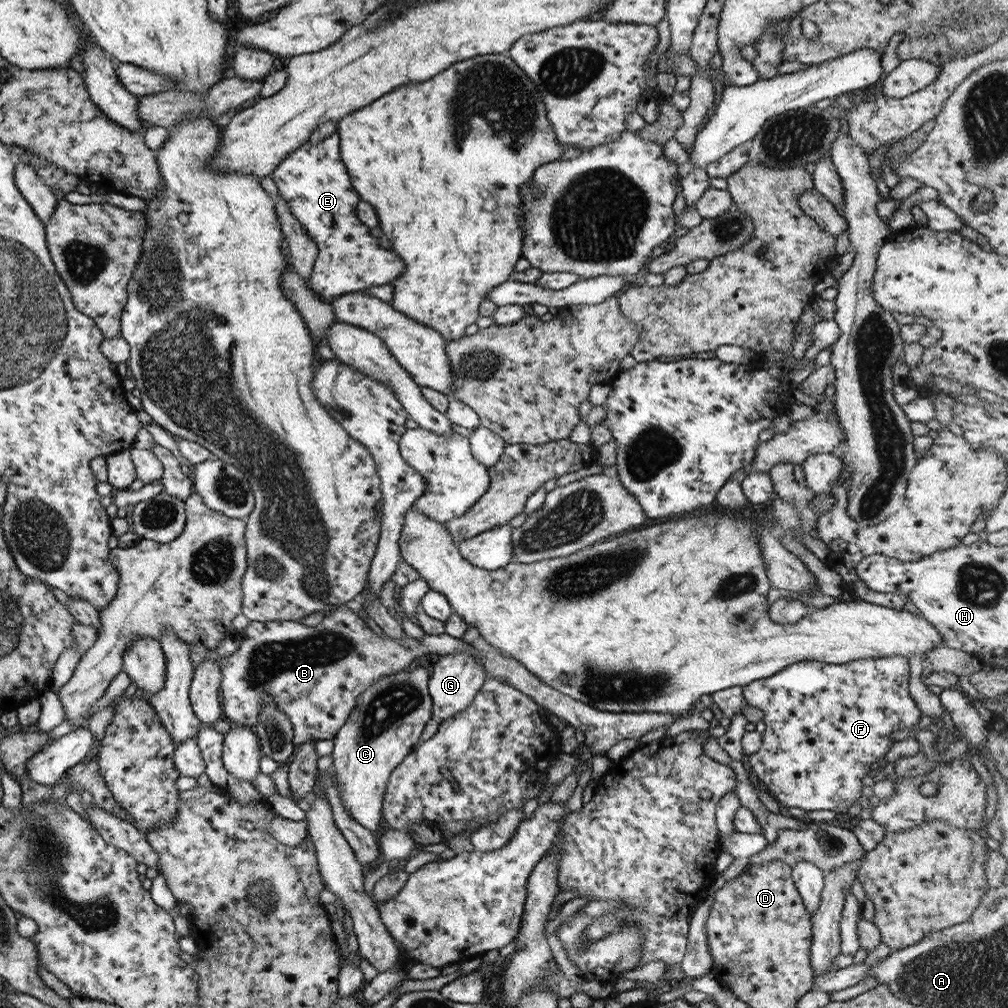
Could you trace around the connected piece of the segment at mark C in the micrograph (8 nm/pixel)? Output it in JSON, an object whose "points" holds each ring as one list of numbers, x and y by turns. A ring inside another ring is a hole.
{"points":[[417,665,411,671,401,669,375,679,357,695,353,710,333,738,330,756,333,758,334,783,340,790,343,808,370,831,377,830,381,822,381,805,389,774,417,745,417,738,430,719,428,678,427,670],[403,724,409,724,411,730,395,734]]}

